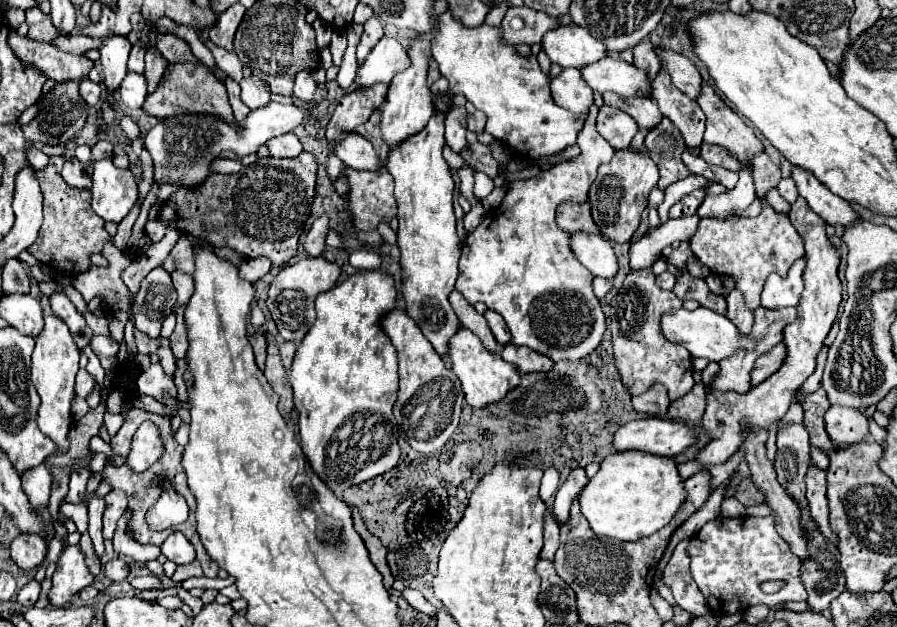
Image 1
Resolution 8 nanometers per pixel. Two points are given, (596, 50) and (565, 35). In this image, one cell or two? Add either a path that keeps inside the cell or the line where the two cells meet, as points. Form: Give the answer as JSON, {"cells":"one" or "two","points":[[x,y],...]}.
{"cells":"one","points":[[581,42]]}

